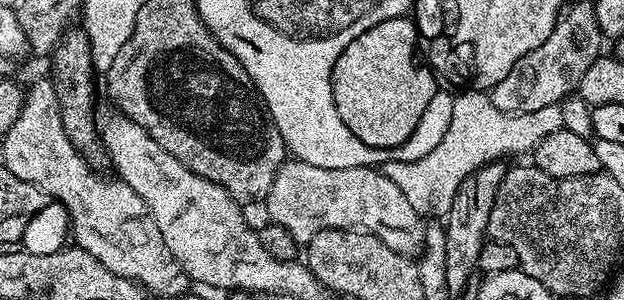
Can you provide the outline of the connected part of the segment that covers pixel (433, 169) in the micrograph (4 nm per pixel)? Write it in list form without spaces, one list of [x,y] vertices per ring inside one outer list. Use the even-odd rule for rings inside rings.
[[[458,93],[454,97],[451,124],[448,125],[442,143],[422,159],[401,163],[386,162],[383,172],[392,180],[395,188],[399,188],[403,196],[407,196],[411,208],[415,208],[418,214],[448,215],[449,209],[453,207],[455,192],[459,192],[459,184],[463,184],[468,174],[474,174],[489,162],[504,159],[504,154],[532,151],[542,138],[566,125],[565,114],[561,109],[560,105],[556,105],[539,108],[539,112],[511,115],[495,108],[488,93]]]

